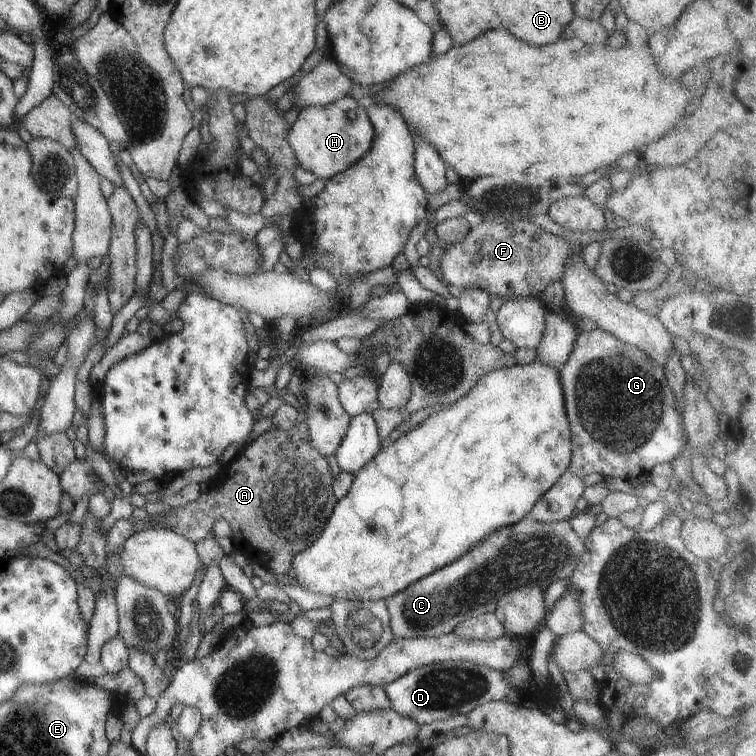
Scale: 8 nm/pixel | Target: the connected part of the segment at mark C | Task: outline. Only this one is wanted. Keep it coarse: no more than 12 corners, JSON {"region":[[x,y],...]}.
{"region":[[526,518],[385,600],[393,638],[453,632],[570,578],[569,519]]}

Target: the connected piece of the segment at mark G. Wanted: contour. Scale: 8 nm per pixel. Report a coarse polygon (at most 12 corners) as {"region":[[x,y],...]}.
{"region":[[579,331],[559,368],[568,472],[630,480],[687,446],[640,348]]}

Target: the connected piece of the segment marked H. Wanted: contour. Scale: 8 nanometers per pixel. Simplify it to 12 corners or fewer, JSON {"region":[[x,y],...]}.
{"region":[[365,105],[304,107],[288,131],[302,169],[330,180],[371,150]]}

